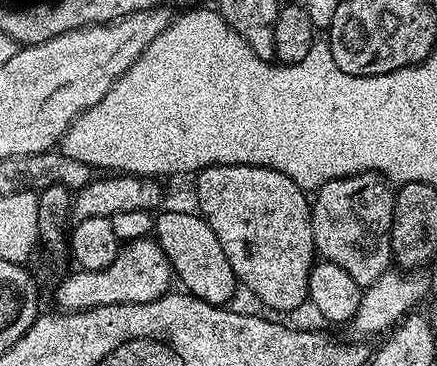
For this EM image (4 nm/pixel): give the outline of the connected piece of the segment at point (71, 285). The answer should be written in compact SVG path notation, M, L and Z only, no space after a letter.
M155 238L128 240L122 245L105 270L85 272L75 270L59 284L55 292L55 300L65 312L80 312L86 308L97 306L113 306L114 304L144 304L166 296L173 288L173 273L169 258Z

